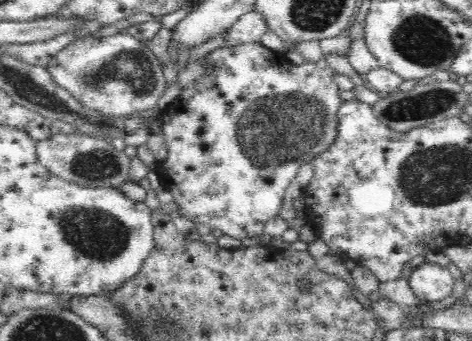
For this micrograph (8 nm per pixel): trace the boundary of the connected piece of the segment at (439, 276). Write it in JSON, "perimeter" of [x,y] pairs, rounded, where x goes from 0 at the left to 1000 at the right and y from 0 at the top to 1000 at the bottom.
{"perimeter":[[[898,768],[873,789],[867,839],[881,877],[915,889],[936,883],[958,865],[964,818],[949,780]]]}

